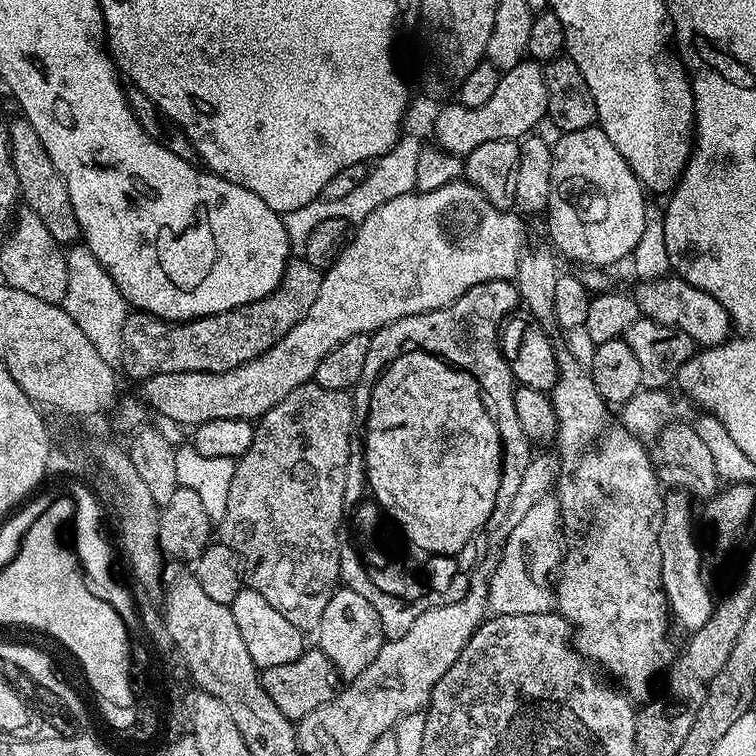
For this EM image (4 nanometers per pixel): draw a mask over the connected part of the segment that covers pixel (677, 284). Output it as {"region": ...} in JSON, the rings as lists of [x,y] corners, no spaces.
{"region":[[[669,274],[660,280],[645,279],[634,289],[634,295],[641,313],[647,319],[674,326],[682,330],[682,334],[690,334],[690,338],[701,349],[717,348],[719,344],[728,343],[733,335],[734,325],[726,309],[710,294],[690,286],[690,282],[675,274]]]}

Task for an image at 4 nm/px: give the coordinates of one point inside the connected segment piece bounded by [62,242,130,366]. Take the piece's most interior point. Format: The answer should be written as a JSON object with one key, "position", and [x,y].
{"position":[92,298]}

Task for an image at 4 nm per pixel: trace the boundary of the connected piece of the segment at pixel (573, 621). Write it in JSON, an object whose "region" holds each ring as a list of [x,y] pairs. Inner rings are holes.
{"region":[[[566,350],[557,351],[556,362],[558,365],[558,378],[554,382],[550,393],[552,409],[560,423],[556,428],[556,438],[554,441],[554,452],[558,457],[558,475],[554,485],[554,500],[555,503],[560,505],[560,524],[562,525],[563,539],[566,541],[566,551],[563,553],[558,565],[558,575],[554,580],[554,604],[558,609],[559,615],[563,616],[572,625],[574,629],[574,647],[584,657],[585,661],[591,662],[601,669],[604,667],[613,676],[611,679],[617,685],[622,686],[623,691],[627,692],[633,701],[644,702],[650,696],[650,693],[648,693],[648,683],[660,671],[660,675],[665,671],[666,665],[674,656],[674,648],[672,652],[671,642],[660,640],[667,634],[668,624],[670,625],[668,599],[662,586],[662,550],[660,549],[660,523],[664,513],[665,493],[662,491],[660,480],[656,477],[649,449],[623,426],[615,426],[616,428],[610,429],[609,432],[604,432],[608,428],[610,405],[604,401],[602,394],[598,394],[598,390],[594,390],[591,371],[585,365],[579,364],[574,358],[574,354],[570,354]]]}

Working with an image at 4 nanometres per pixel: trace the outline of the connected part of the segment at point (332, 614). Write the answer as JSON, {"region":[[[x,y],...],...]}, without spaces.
{"region":[[[343,586],[337,587],[336,593],[326,602],[326,610],[322,610],[318,635],[320,635],[318,641],[320,651],[326,654],[326,658],[330,658],[337,677],[344,682],[358,678],[358,674],[362,674],[362,670],[366,670],[366,666],[370,666],[370,662],[378,658],[378,650],[386,639],[382,622],[374,606],[370,606],[370,602],[362,598],[362,594],[354,594],[354,590]]]}

